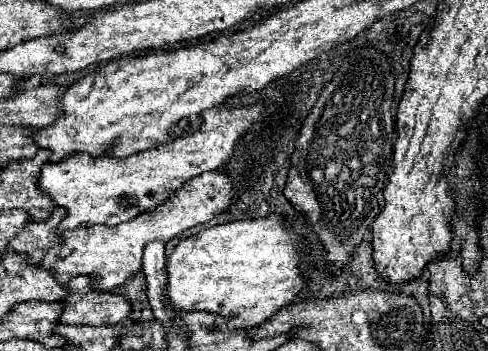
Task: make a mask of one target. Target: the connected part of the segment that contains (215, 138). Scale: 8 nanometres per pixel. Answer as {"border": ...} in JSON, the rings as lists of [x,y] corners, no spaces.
{"border":[[[260,106],[234,110],[210,108],[202,112],[204,122],[198,130],[180,132],[176,138],[124,160],[112,160],[112,156],[68,156],[64,164],[44,164],[40,168],[38,188],[48,194],[56,206],[66,208],[66,218],[58,224],[56,232],[72,230],[82,224],[116,226],[154,210],[190,178],[220,168],[232,156],[236,140],[250,128],[258,112]]]}

